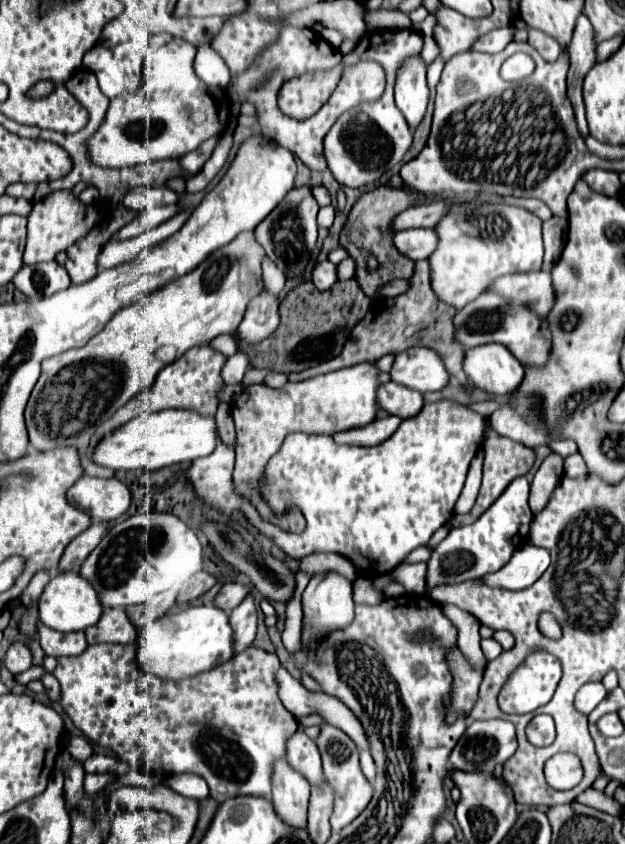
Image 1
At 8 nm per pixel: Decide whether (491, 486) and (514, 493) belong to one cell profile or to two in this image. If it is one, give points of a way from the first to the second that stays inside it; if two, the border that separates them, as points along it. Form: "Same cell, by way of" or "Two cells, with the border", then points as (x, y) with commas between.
Two cells, with the border (451, 528), (469, 525), (477, 521), (490, 508), (490, 505), (498, 500), (504, 489), (514, 479), (524, 476)

